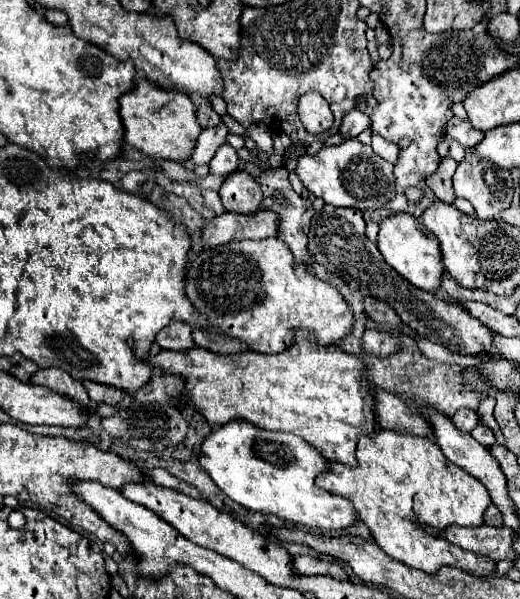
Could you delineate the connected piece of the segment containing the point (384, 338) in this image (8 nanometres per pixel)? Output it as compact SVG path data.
M365 330L363 350L373 356L391 356L399 352L399 338L387 330Z

